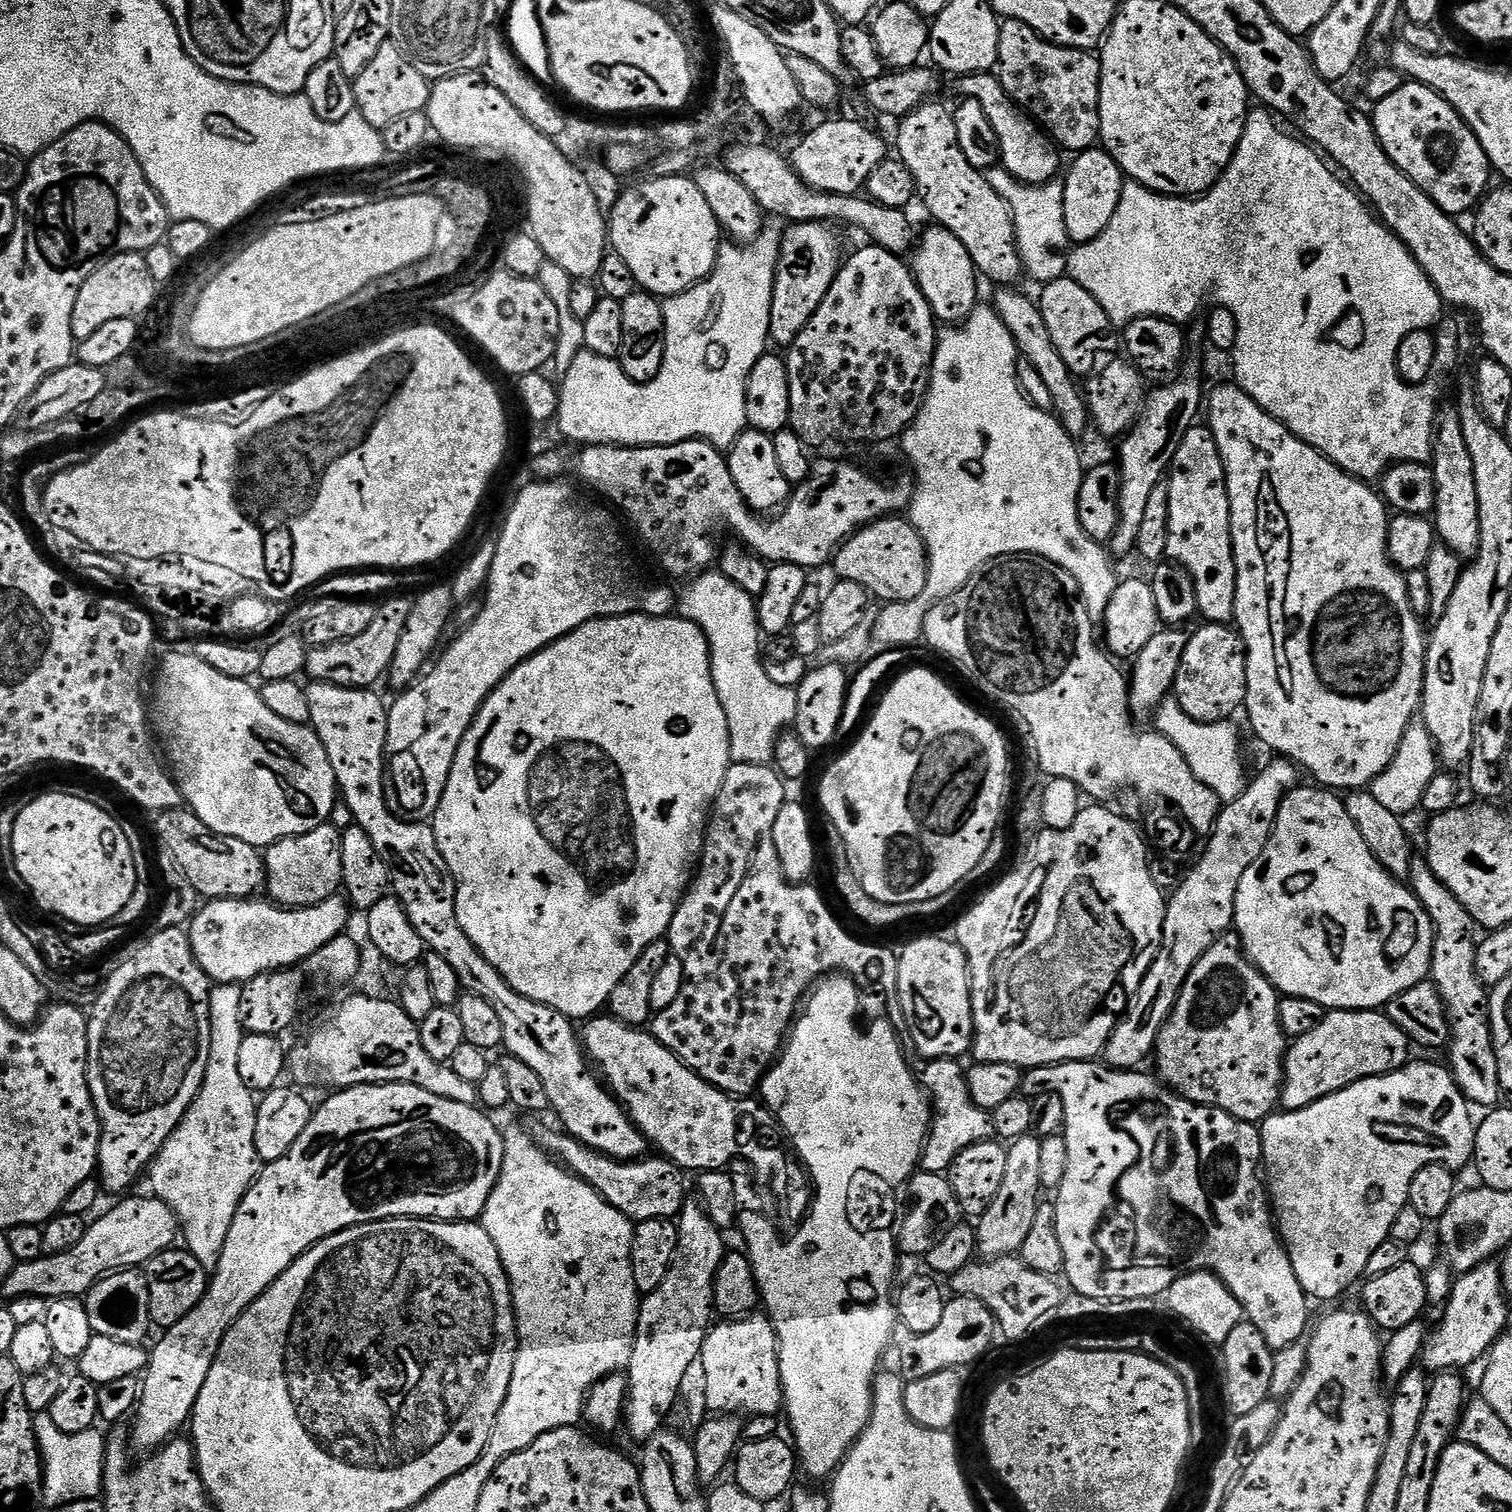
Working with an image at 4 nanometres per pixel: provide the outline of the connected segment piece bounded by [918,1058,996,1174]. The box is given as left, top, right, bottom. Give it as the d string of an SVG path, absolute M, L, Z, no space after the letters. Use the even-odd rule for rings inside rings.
M932 1058L924 1069L919 1069L918 1079L930 1097L932 1126L928 1130L928 1141L920 1155L920 1168L925 1172L947 1173L948 1167L970 1146L986 1142L996 1136L991 1111L980 1108L972 1100L965 1065L956 1058Z

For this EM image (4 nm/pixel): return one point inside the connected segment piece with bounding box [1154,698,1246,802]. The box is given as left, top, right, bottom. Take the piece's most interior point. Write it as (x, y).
(1212, 750)

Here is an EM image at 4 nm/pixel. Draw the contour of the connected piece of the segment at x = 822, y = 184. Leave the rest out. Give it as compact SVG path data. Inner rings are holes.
M828 120L808 132L790 152L792 169L810 186L830 194L857 195L867 185L875 167L889 159L890 144L872 128L856 120Z

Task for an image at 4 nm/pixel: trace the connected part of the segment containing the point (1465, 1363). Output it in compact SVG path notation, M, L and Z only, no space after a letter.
M1496 1262L1479 1264L1474 1270L1455 1277L1452 1293L1442 1310L1444 1317L1441 1318L1440 1325L1429 1334L1425 1344L1423 1323L1420 1322L1391 1333L1383 1345L1383 1379L1388 1382L1401 1380L1411 1368L1417 1367L1419 1360L1416 1359L1419 1358L1423 1348L1423 1367L1432 1374L1449 1370L1465 1370L1464 1368L1478 1363L1480 1359L1481 1363L1491 1353L1492 1345L1504 1335L1509 1327L1509 1297L1502 1286L1500 1267L1501 1265Z

